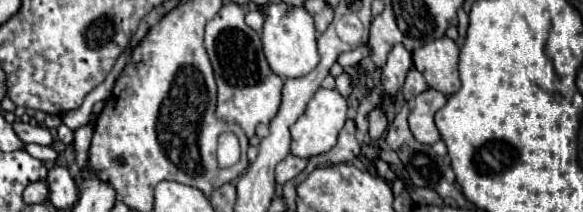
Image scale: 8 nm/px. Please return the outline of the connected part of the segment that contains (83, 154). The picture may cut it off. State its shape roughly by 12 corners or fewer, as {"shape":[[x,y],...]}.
{"shape":[[93,126],[75,130],[75,166],[89,160]]}

